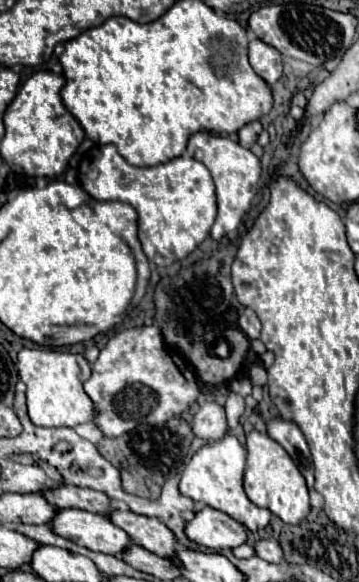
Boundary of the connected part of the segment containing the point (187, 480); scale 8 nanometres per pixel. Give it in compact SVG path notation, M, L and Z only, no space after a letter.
M226 434L222 440L210 446L202 446L196 452L196 456L190 460L190 464L186 466L180 478L180 492L184 496L190 496L194 502L202 502L206 506L212 506L228 514L230 518L234 518L236 522L240 522L252 532L266 528L272 518L272 512L266 508L258 508L256 504L248 500L242 486L244 466L246 466L246 450L240 446L240 442L232 434Z

